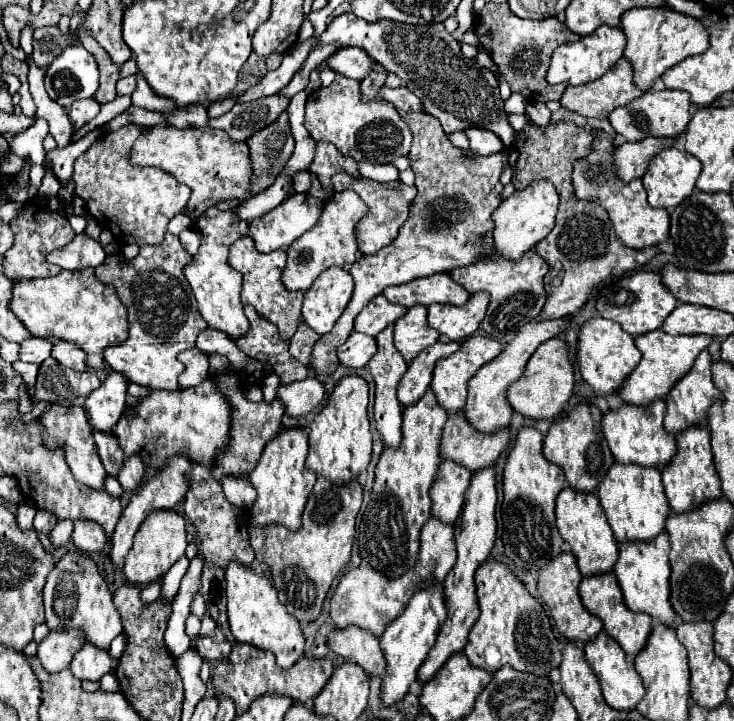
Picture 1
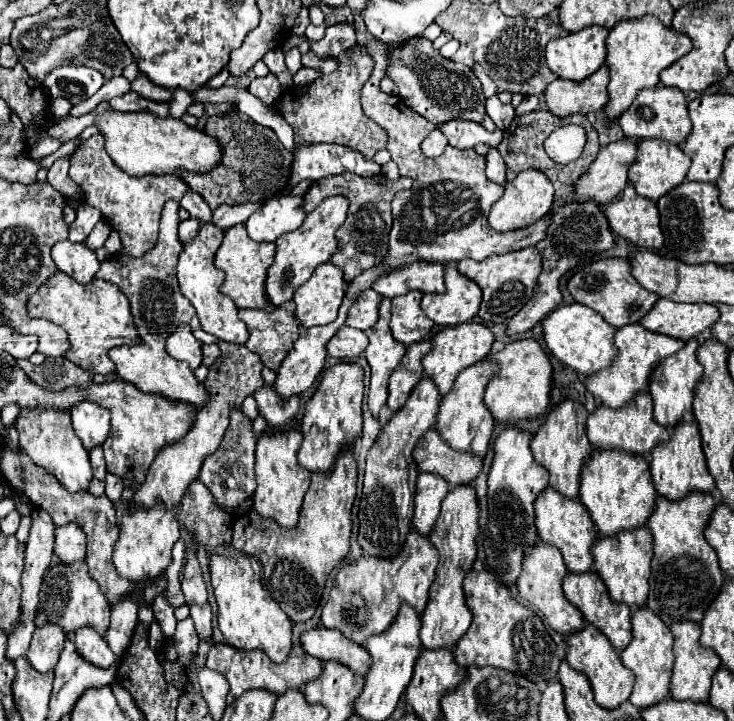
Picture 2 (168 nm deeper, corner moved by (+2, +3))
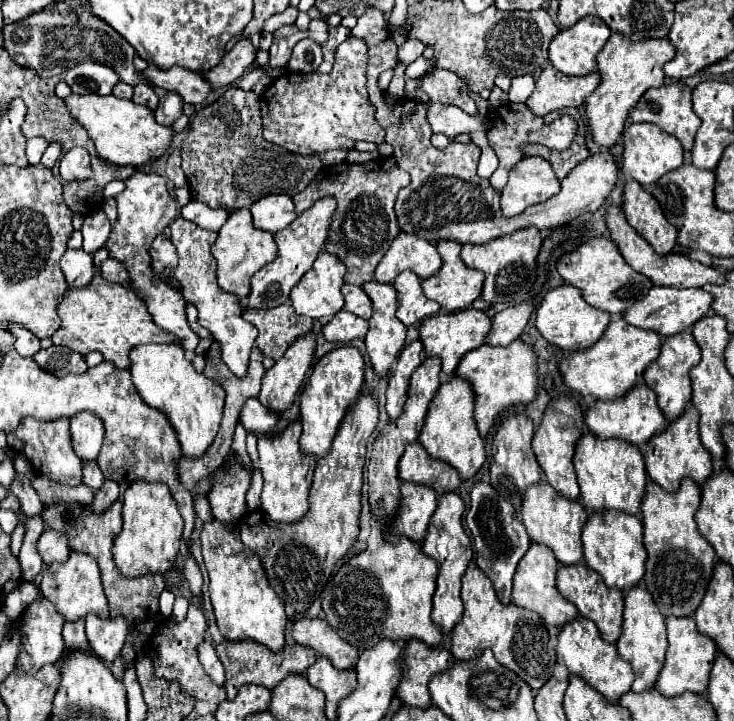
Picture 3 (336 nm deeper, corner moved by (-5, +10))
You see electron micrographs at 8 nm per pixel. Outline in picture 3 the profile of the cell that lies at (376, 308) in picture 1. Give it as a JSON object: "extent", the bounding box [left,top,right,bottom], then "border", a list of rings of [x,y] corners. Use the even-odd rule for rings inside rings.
{"extent":[342,285,372,319],"border":[[[344,285],[342,287],[342,295],[344,295],[344,309],[362,317],[362,319],[370,319],[372,315],[372,301],[370,297],[362,291],[362,287],[356,285]]]}

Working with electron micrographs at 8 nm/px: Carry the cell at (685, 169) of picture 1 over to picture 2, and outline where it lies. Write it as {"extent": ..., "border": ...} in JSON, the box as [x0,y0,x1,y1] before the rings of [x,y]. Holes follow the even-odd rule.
{"extent":[629,140,691,202],"border":[[[639,140],[639,154],[631,166],[629,180],[633,182],[639,196],[657,202],[661,196],[665,196],[669,190],[677,188],[685,180],[689,166],[691,158],[679,146],[673,146],[665,140]]]}

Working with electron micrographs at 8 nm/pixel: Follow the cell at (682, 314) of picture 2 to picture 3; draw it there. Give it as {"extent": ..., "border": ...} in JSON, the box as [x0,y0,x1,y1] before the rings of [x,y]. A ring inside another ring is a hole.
{"extent":[624,287,712,337],"border":[[[652,287],[642,299],[638,299],[632,307],[628,307],[624,311],[624,321],[646,329],[646,331],[654,331],[662,337],[670,337],[676,335],[684,329],[690,329],[700,317],[704,317],[710,309],[712,303],[712,295],[704,289],[676,289],[676,287]]]}

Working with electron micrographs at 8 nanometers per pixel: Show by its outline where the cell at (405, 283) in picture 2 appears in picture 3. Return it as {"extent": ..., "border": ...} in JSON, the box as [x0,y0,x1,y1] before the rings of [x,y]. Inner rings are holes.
{"extent":[374,231,440,283],"border":[[[400,231],[378,263],[374,277],[378,283],[392,283],[400,271],[410,269],[420,279],[428,279],[440,265],[440,255],[430,241]]]}

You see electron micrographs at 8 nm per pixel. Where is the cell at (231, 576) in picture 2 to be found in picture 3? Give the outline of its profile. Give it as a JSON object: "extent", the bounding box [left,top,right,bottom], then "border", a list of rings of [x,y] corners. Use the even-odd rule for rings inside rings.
{"extent":[200,519,288,651],"border":[[[218,519],[202,525],[200,545],[210,579],[210,601],[220,633],[230,641],[252,639],[272,651],[280,651],[284,647],[284,631],[288,617],[284,613],[284,603],[268,585],[266,573],[260,565],[260,559],[256,559],[256,553],[244,547],[236,539],[236,535],[232,535],[226,523]]]}

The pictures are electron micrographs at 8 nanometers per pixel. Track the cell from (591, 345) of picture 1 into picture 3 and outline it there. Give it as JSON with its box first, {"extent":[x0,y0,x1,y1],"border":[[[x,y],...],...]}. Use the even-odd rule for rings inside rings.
{"extent":[536,283,610,351],"border":[[[564,283],[556,289],[550,289],[542,301],[536,305],[536,329],[542,333],[542,337],[554,345],[558,345],[564,351],[578,351],[588,349],[588,345],[594,345],[604,329],[610,323],[610,315],[602,309],[596,309],[588,305],[580,297],[580,289]]]}

